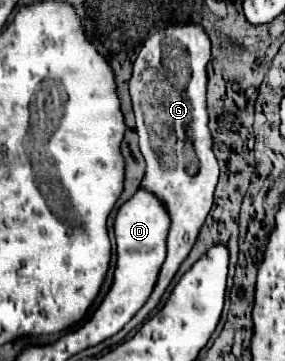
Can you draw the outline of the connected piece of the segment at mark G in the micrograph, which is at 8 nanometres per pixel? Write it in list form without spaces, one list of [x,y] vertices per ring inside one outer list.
[[[171,24],[145,40],[133,66],[129,92],[137,118],[139,148],[147,162],[147,172],[141,186],[165,202],[171,216],[171,230],[167,238],[167,258],[159,272],[159,280],[147,304],[123,328],[121,334],[125,336],[133,328],[141,326],[159,304],[165,288],[195,244],[195,238],[213,206],[213,192],[219,180],[219,162],[213,154],[213,136],[209,130],[205,96],[209,54],[211,42],[201,26]]]

